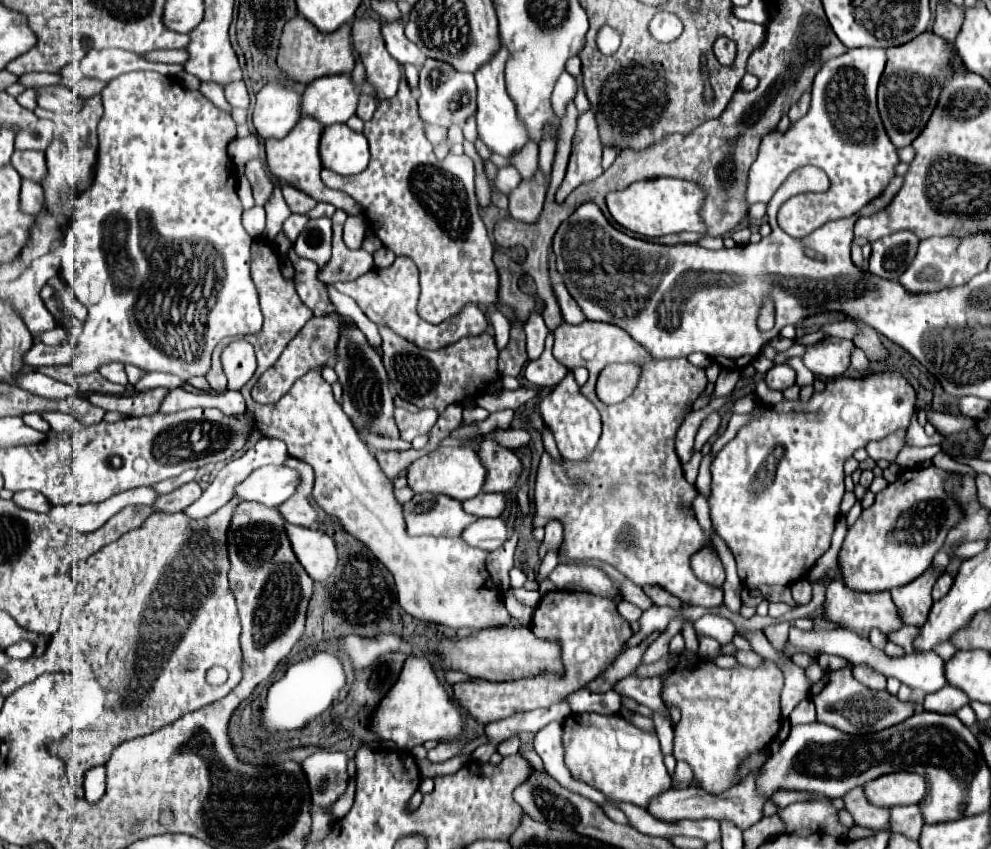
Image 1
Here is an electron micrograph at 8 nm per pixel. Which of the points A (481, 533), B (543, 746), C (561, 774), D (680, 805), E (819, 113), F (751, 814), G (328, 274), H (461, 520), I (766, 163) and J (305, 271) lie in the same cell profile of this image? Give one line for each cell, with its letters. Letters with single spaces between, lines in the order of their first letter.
A
B C
D F
E I
G
H
J

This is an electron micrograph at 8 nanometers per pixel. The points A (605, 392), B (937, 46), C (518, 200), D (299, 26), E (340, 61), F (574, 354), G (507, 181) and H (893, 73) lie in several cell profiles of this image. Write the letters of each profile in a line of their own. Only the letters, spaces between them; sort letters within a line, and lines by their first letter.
A
B H
C
D E
F
G

